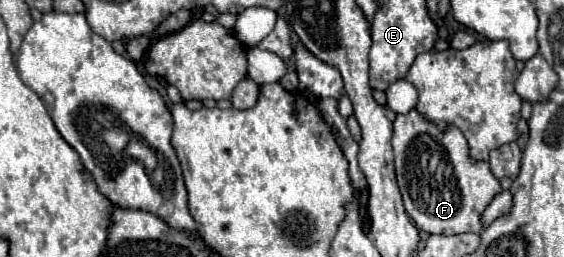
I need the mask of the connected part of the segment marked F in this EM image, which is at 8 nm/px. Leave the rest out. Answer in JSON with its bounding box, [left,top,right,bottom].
[393,109,503,235]

